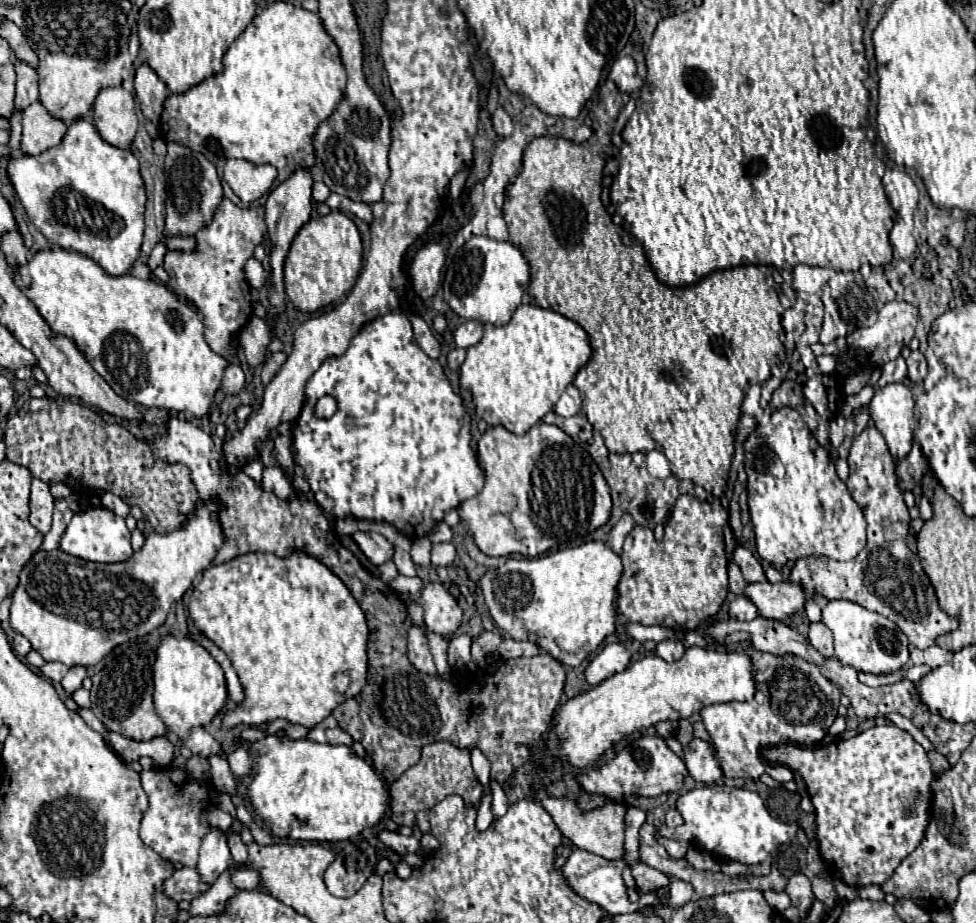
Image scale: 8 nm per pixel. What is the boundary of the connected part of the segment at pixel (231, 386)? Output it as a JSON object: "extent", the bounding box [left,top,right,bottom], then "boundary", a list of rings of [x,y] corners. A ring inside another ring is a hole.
{"extent":[222,363,244,395],"boundary":[[[230,363],[224,371],[224,377],[222,377],[222,389],[228,395],[236,395],[242,387],[244,387],[244,371],[240,365]]]}

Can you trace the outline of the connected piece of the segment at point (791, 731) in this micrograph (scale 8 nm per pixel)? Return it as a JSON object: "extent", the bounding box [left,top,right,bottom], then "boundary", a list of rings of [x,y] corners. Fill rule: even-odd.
{"extent":[700,647,840,781],"boundary":[[[754,647],[742,649],[754,659],[754,679],[756,679],[756,695],[748,703],[720,703],[720,705],[708,705],[706,709],[700,711],[702,721],[712,735],[712,745],[716,749],[718,761],[722,765],[724,777],[750,777],[758,779],[762,773],[768,773],[774,781],[792,781],[794,771],[788,769],[786,765],[774,765],[768,761],[762,761],[762,749],[776,747],[776,745],[800,745],[800,747],[814,747],[822,741],[826,735],[826,729],[834,723],[838,707],[840,707],[840,691],[834,683],[830,683],[816,665],[802,661],[800,657],[794,655],[770,655],[770,653],[760,653]]]}

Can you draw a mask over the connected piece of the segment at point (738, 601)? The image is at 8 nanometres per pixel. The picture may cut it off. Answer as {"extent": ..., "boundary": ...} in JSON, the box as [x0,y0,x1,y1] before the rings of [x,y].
{"extent":[730,595,760,621],"boundary":[[[740,595],[736,597],[732,603],[730,603],[730,617],[732,619],[738,619],[738,621],[752,621],[756,619],[760,613],[756,609],[756,605],[746,597],[746,595]]]}

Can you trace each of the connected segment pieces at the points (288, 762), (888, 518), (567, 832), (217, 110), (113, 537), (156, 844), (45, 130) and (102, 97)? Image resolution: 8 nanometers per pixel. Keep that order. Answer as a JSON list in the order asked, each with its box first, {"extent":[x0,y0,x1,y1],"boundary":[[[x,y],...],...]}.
[{"extent":[246,735,388,841],"boundary":[[[266,735],[264,739],[258,739],[250,745],[248,749],[252,761],[254,761],[254,777],[250,781],[250,785],[246,787],[246,795],[252,803],[252,807],[256,809],[256,813],[260,815],[260,819],[264,821],[264,825],[276,835],[276,837],[290,837],[290,839],[300,839],[300,841],[346,841],[356,837],[358,833],[362,833],[366,827],[374,827],[376,823],[380,823],[380,819],[386,813],[386,801],[388,801],[388,793],[380,781],[380,777],[376,775],[376,771],[362,759],[358,757],[352,749],[348,749],[346,745],[322,745],[310,739],[290,739],[290,737],[278,737],[278,735]]]},{"extent":[790,427,958,647],"boundary":[[[876,427],[864,429],[862,435],[854,439],[848,465],[850,477],[846,485],[868,523],[868,543],[852,561],[802,557],[796,561],[790,573],[790,581],[800,583],[826,599],[848,599],[870,611],[876,611],[894,621],[914,647],[932,647],[936,637],[958,627],[958,617],[950,617],[946,611],[942,611],[934,587],[920,567],[918,555],[914,555],[906,545],[910,515],[894,473],[896,459],[890,455],[886,441]]]},{"extent":[532,789,626,859],"boundary":[[[532,789],[536,801],[552,815],[554,823],[558,825],[558,829],[562,831],[562,835],[576,845],[578,849],[596,853],[604,859],[624,859],[626,851],[624,851],[624,837],[622,837],[622,805],[620,803],[608,803],[608,805],[600,805],[592,811],[580,811],[578,803],[566,797],[550,797],[544,791]]]},{"extent":[160,1,346,185],"boundary":[[[276,1],[272,5],[268,5],[264,11],[260,11],[252,23],[242,31],[242,35],[230,45],[230,49],[224,53],[224,71],[220,75],[212,75],[206,81],[198,83],[196,87],[192,87],[190,91],[182,93],[182,95],[170,95],[164,103],[164,113],[160,119],[160,133],[164,137],[164,141],[174,141],[180,145],[186,145],[194,151],[200,151],[202,155],[206,155],[208,161],[212,161],[218,169],[218,173],[222,173],[222,167],[226,163],[226,159],[238,157],[238,159],[248,159],[252,163],[270,163],[278,169],[278,179],[276,185],[282,183],[286,177],[290,177],[296,169],[312,169],[314,167],[314,147],[312,147],[312,137],[318,129],[318,125],[330,117],[330,113],[334,113],[334,109],[338,107],[338,101],[342,99],[342,89],[346,87],[346,71],[342,69],[342,59],[340,59],[340,51],[338,45],[334,45],[334,39],[326,33],[326,29],[322,29],[322,19],[318,17],[318,13],[310,13],[302,7],[296,7],[292,3],[286,1]]]},{"extent":[60,507,132,563],"boundary":[[[88,507],[76,513],[62,537],[60,549],[76,555],[86,561],[98,561],[98,563],[116,563],[116,561],[126,561],[132,555],[132,545],[130,545],[130,531],[124,523],[122,517],[114,515],[110,509],[105,507]]]},{"extent":[140,769,214,867],"boundary":[[[150,769],[142,771],[142,787],[150,799],[150,807],[144,813],[140,837],[152,839],[150,847],[164,859],[182,863],[184,867],[196,867],[198,861],[198,847],[202,837],[208,833],[208,825],[200,823],[200,813],[210,805],[214,797],[214,787],[198,783],[188,773],[180,769]]]},{"extent":[22,101,68,155],"boundary":[[[34,101],[24,109],[22,127],[22,151],[28,155],[40,155],[50,147],[56,147],[68,129],[68,125],[50,115],[40,101]]]},{"extent":[94,87,138,149],"boundary":[[[124,87],[102,89],[94,101],[94,125],[104,141],[128,149],[138,129],[134,97]]]}]

